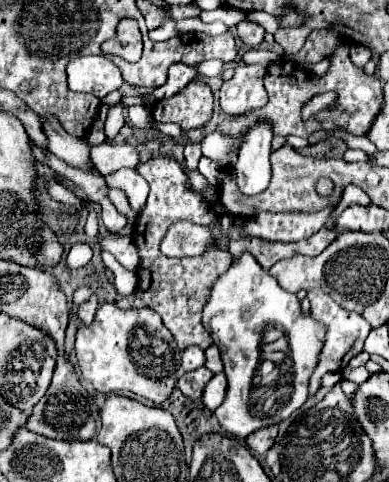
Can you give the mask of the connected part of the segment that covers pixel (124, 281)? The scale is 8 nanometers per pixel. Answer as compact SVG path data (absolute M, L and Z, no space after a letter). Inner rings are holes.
M102 250L101 255L105 267L109 268L113 273L113 284L115 289L123 295L130 295L138 283L135 273L125 269L119 262L117 262L114 256L107 251Z

